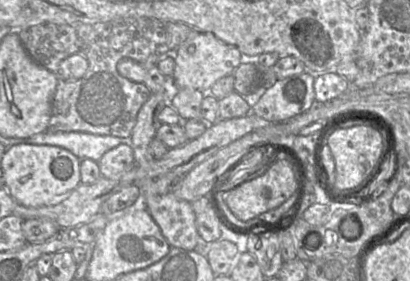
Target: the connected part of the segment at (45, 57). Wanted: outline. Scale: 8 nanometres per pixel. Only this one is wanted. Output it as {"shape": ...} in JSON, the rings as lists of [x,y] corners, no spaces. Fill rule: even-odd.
{"shape":[[[122,17],[81,24],[42,23],[17,29],[17,34],[31,59],[53,72],[57,78],[51,117],[46,131],[80,131],[129,138],[136,124],[137,114],[152,92],[144,84],[121,76],[117,70],[118,62],[123,58],[130,58],[141,64],[156,65],[161,58],[174,53],[191,31],[192,29],[184,23],[146,17]]]}

